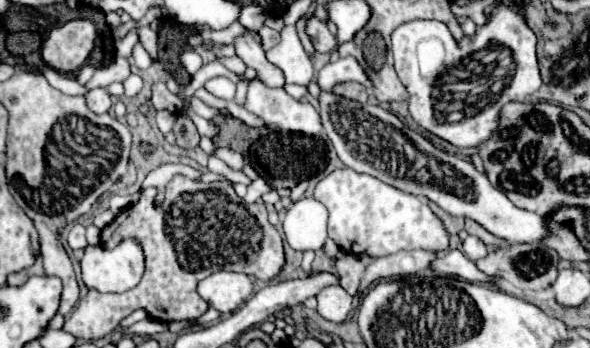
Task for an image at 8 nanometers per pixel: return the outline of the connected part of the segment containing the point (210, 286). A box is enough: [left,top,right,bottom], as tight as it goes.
[198,270,252,314]

